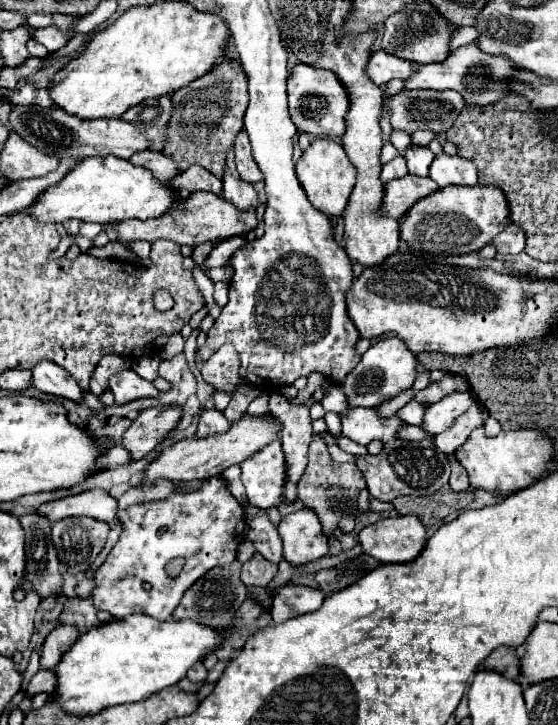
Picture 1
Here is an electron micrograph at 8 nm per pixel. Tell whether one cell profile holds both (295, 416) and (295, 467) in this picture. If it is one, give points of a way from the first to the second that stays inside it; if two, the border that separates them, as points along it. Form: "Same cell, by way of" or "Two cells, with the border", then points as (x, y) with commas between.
Same cell, by way of (294, 440), (296, 467)

